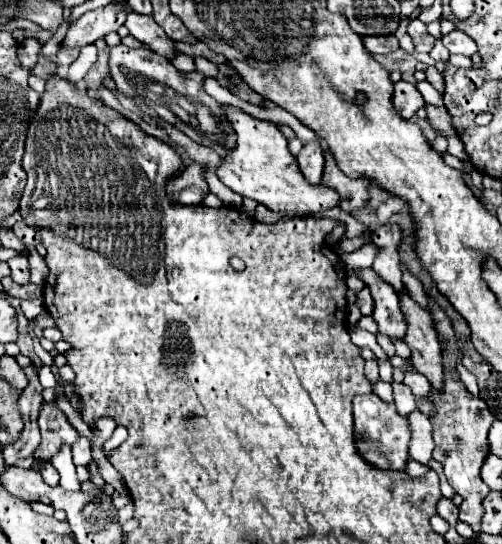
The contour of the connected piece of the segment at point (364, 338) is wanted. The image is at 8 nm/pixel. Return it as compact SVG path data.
M352 330L350 336L352 336L352 342L354 342L356 346L360 346L360 348L369 348L379 359L389 360L388 356L378 345L374 334L370 334L370 332L366 332L366 330Z

